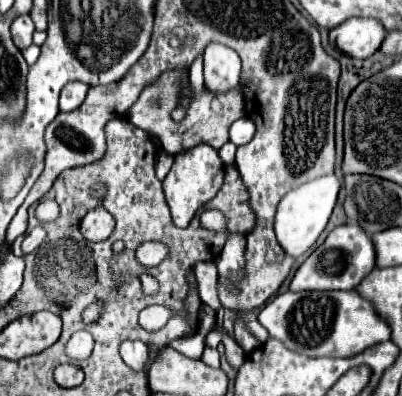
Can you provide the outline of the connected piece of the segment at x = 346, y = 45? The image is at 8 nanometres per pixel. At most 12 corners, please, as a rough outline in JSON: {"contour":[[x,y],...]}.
{"contour":[[352,18],[330,30],[338,50],[370,58],[384,40],[372,18]]}

